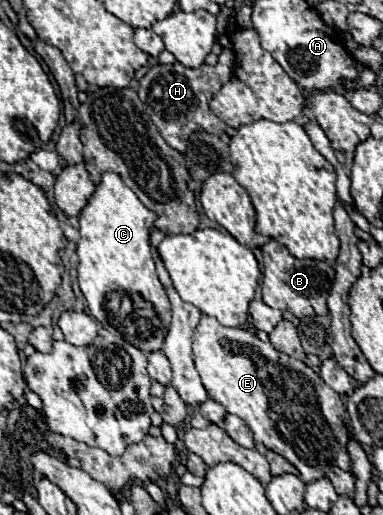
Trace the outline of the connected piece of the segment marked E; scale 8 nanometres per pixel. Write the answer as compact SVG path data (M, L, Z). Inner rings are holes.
M202 314L200 324L194 332L194 366L202 378L202 384L210 398L226 408L226 412L240 416L258 444L264 444L272 452L284 456L296 470L298 478L304 484L324 478L330 468L352 470L346 444L350 440L350 428L346 426L346 408L340 396L322 382L322 378L306 366L302 360L290 358L288 354L278 352L270 342L258 340L256 334L246 332L244 328L226 328L216 318Z

